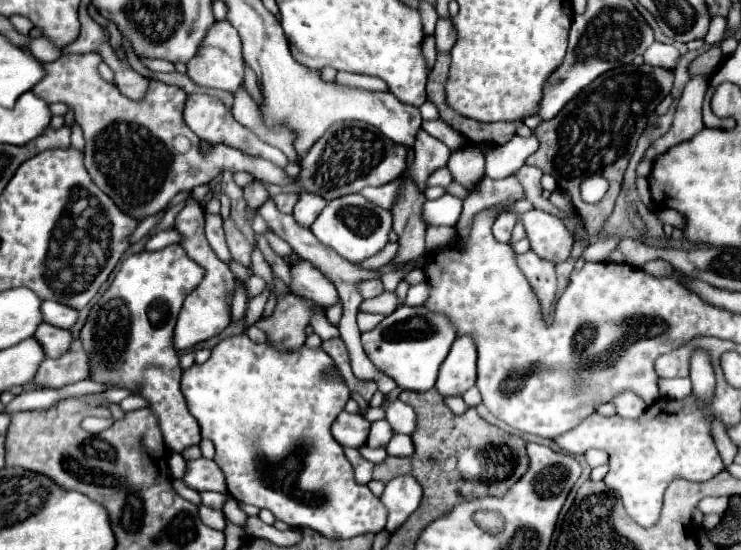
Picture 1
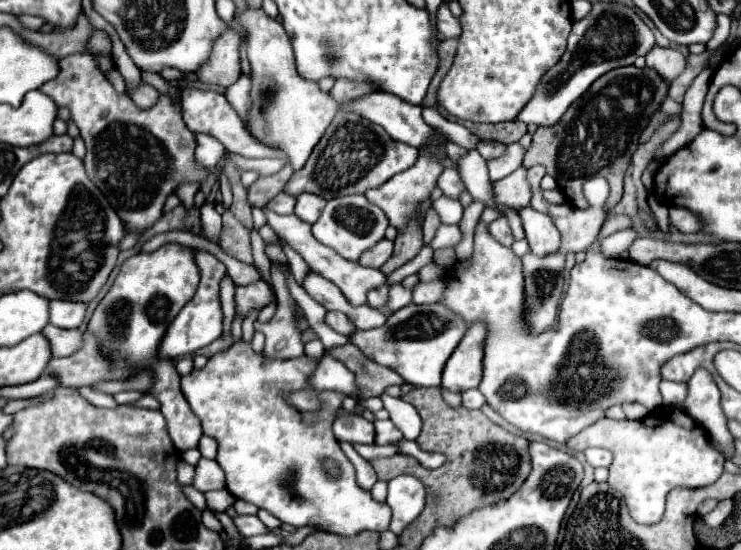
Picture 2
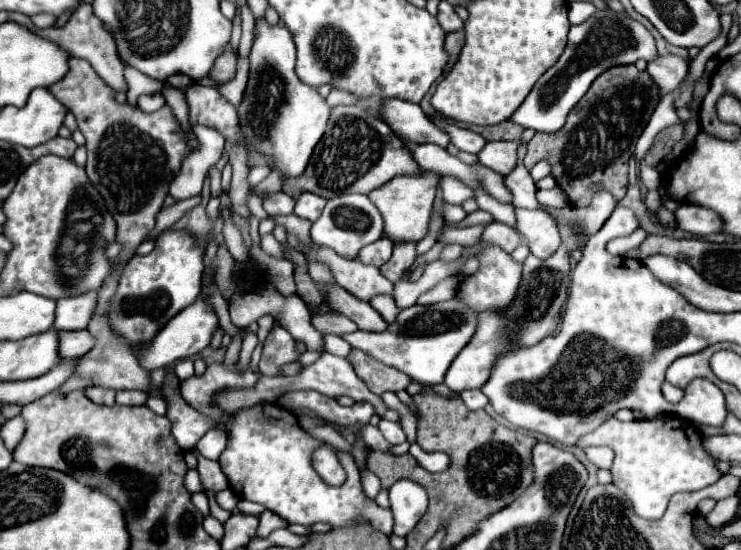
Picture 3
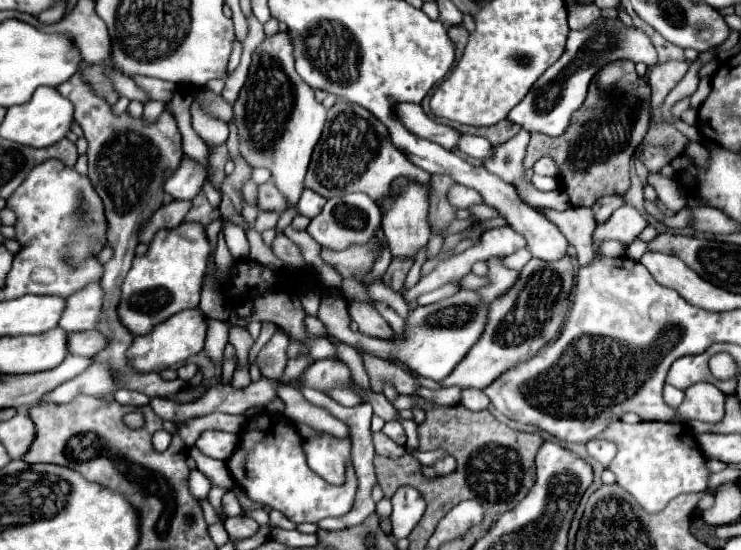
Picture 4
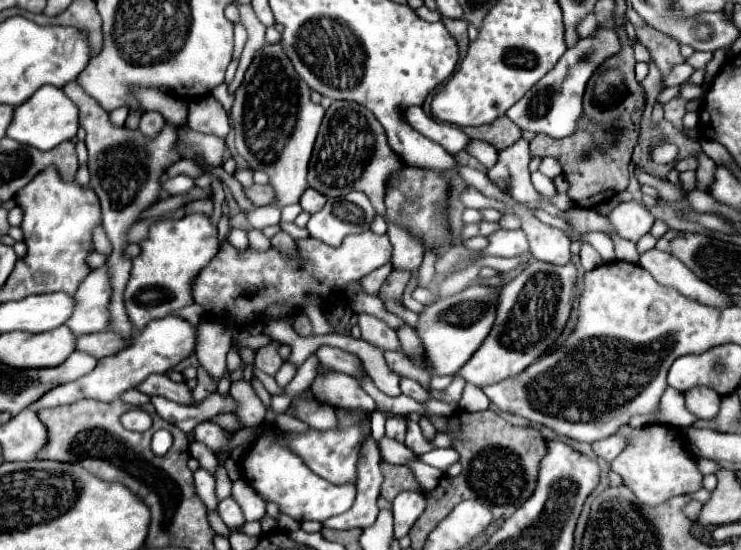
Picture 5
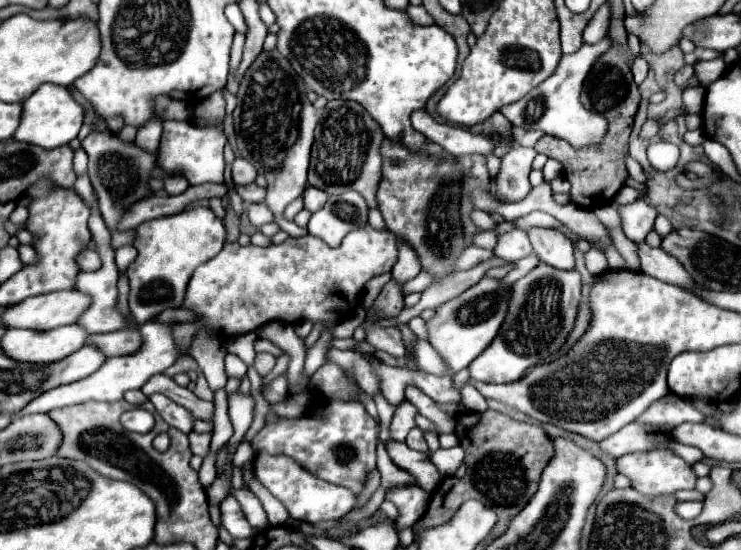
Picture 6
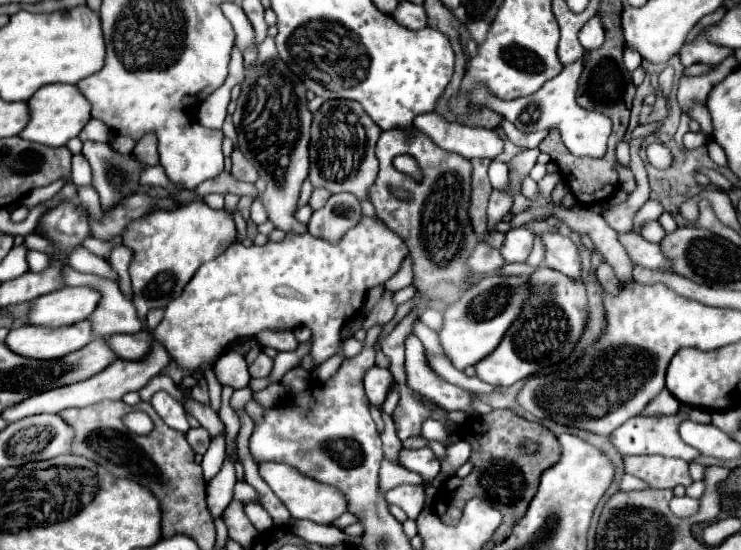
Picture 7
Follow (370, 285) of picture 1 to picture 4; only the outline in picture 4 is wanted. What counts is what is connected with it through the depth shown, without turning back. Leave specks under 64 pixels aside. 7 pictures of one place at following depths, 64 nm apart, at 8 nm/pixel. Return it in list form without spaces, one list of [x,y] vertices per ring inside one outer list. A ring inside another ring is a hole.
[[[374,301],[373,306],[380,313],[380,315],[389,323],[396,336],[400,336],[400,338],[402,338],[405,327],[404,320],[400,318],[400,316],[398,316],[398,314],[396,314],[394,310],[388,308],[388,306],[386,306],[382,302]]]

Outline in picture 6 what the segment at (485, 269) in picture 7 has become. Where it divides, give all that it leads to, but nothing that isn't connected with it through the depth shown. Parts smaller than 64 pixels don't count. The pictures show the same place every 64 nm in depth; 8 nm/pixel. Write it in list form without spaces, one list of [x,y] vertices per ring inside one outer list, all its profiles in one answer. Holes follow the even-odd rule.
[[[470,244],[462,254],[460,254],[460,260],[456,262],[456,268],[458,270],[468,270],[468,268],[474,268],[486,260],[494,258],[494,252],[492,250],[484,250],[484,248],[478,248],[474,244]]]

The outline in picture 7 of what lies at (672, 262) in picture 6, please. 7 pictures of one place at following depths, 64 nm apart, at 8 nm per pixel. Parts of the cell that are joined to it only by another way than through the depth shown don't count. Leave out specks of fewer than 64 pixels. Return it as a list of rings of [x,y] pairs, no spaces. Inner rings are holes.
[[[634,232],[618,234],[618,242],[624,246],[624,250],[628,252],[630,260],[634,264],[640,264],[640,266],[652,268],[652,270],[670,268],[668,260],[664,260],[664,254],[660,252],[660,246],[644,240],[640,234],[634,234]]]

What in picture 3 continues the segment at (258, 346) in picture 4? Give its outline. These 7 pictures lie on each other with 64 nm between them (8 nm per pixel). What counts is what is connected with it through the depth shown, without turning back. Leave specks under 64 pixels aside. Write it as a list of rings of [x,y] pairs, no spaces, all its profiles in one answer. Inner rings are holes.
[[[267,315],[260,318],[257,321],[257,323],[258,323],[257,331],[258,341],[263,344],[269,334],[269,331],[272,329],[274,325],[274,320],[271,316]]]

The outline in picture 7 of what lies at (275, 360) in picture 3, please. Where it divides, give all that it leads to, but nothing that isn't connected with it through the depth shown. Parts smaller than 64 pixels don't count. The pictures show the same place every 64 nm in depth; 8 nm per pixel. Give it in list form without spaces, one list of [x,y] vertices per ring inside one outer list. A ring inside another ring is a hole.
[[[260,352],[258,358],[248,366],[248,372],[252,378],[268,378],[272,372],[272,366],[274,366],[274,360],[268,358],[264,352]]]

